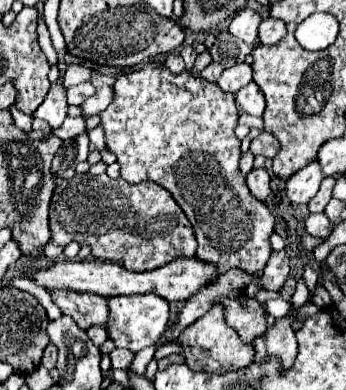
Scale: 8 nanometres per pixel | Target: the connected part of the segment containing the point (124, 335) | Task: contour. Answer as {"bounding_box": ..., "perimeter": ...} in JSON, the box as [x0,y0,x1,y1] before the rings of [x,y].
{"bounding_box":[107,295,169,351],"perimeter":[[[123,295],[109,299],[109,325],[107,335],[115,341],[117,347],[131,351],[141,351],[149,345],[155,345],[169,325],[169,303],[157,295]]]}

